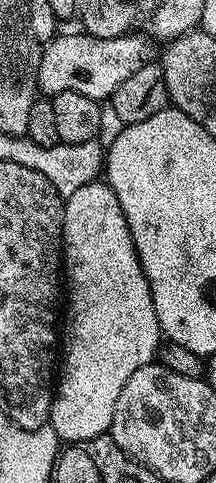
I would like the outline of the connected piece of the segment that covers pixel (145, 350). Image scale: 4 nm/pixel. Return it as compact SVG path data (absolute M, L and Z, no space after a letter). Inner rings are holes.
M96 181L80 186L64 200L61 241L63 283L69 286L69 312L63 315L63 330L59 335L59 382L49 410L48 426L58 440L65 439L64 442L70 444L108 432L115 413L115 401L119 401L123 385L131 381L131 373L135 373L135 369L143 369L154 362L163 336L155 317L149 282L141 268L131 229L127 229L127 217L108 182Z

